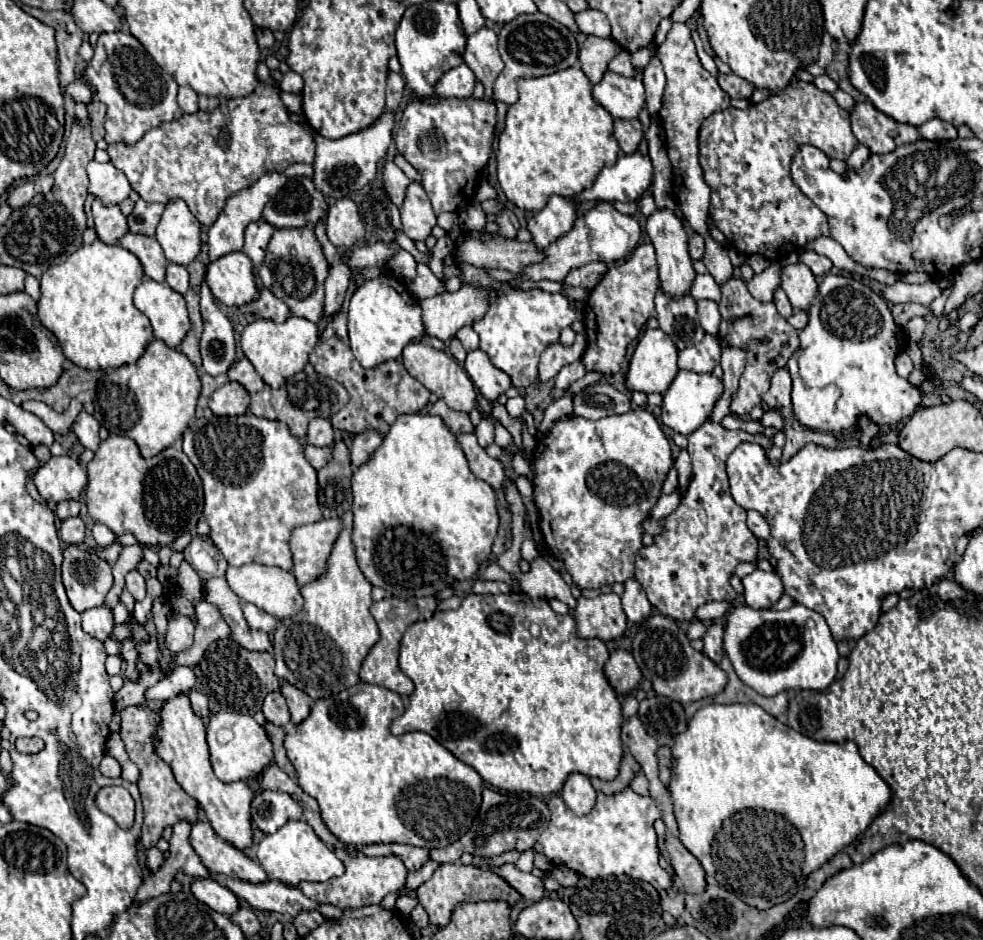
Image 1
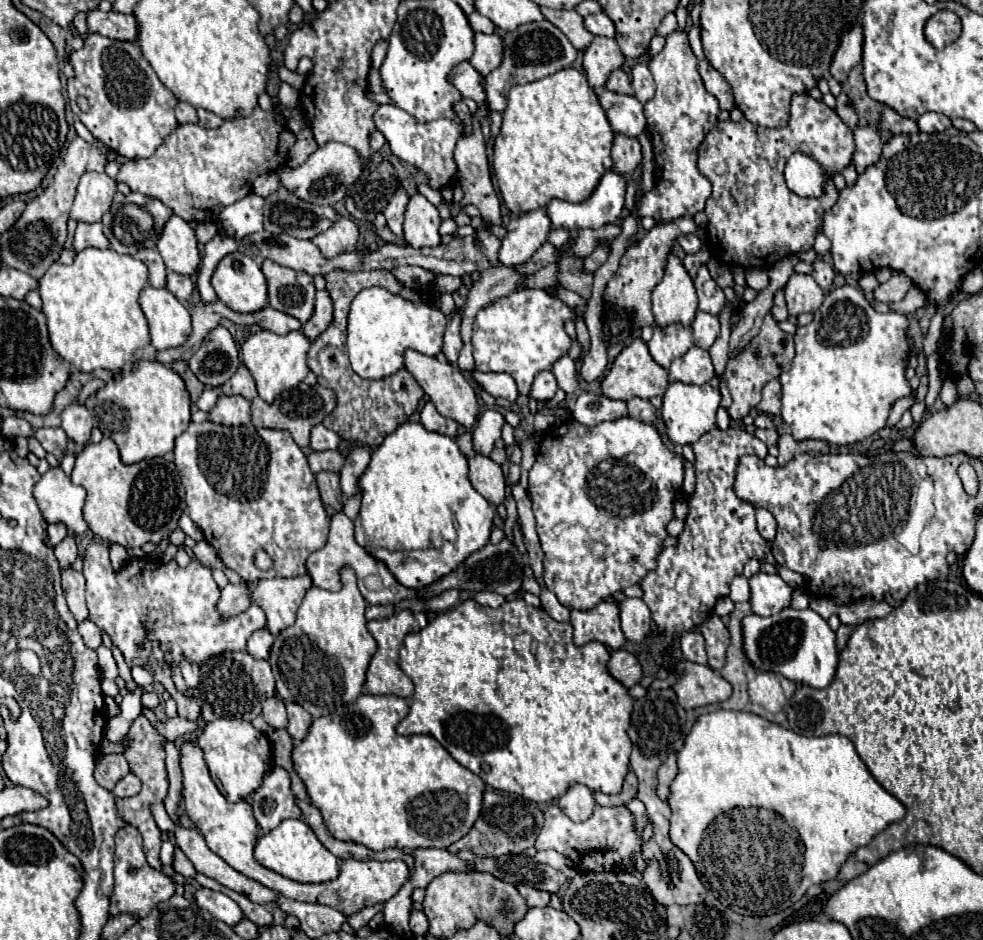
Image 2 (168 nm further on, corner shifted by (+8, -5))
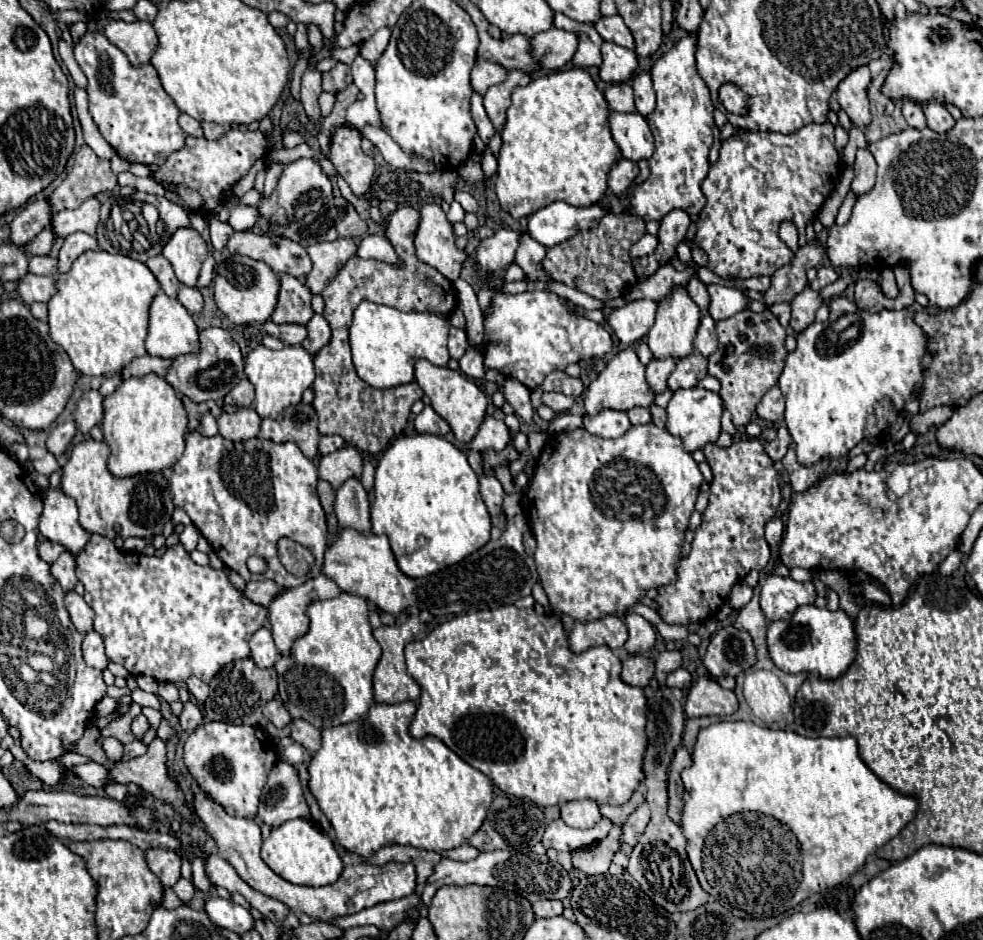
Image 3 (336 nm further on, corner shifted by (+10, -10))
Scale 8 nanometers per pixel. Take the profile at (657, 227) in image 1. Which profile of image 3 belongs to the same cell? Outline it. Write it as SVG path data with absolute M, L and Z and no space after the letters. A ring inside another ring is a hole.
M674 285L670 295L666 295L664 299L658 301L658 309L656 309L656 321L650 327L648 335L646 335L646 343L652 349L654 357L688 357L692 353L692 341L696 335L696 329L700 325L702 313L698 309L698 305L694 305L692 297L686 293L686 289L682 285Z

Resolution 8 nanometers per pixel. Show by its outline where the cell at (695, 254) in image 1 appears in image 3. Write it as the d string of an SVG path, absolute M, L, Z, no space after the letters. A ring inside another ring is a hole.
M692 275L688 285L686 285L686 291L690 293L690 297L696 301L696 305L700 307L700 311L706 311L708 307L708 293L706 293L706 285L696 277Z

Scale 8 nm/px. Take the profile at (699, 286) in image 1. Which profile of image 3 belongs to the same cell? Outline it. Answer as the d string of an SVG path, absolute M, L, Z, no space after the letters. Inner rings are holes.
M708 285L706 289L710 295L710 305L706 311L710 313L710 317L714 317L714 321L732 317L734 313L742 311L748 303L748 299L738 289L730 289L722 285Z

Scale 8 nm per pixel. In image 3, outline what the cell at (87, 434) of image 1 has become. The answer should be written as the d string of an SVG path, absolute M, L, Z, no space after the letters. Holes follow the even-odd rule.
M86 391L80 397L74 409L74 421L82 435L102 421L102 395L98 391Z

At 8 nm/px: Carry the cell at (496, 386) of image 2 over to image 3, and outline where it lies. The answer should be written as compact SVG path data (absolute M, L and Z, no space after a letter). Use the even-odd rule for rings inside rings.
M504 379L502 387L500 387L506 403L510 403L516 409L516 415L522 417L524 421L530 421L534 415L534 409L530 405L530 397L528 397L528 389L516 381L516 379Z

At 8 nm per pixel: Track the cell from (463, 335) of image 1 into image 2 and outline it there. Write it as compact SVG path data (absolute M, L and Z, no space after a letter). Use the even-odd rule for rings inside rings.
M464 344L462 352L460 352L460 358L458 358L458 366L466 372L472 372L474 370L474 356L472 356L472 344Z

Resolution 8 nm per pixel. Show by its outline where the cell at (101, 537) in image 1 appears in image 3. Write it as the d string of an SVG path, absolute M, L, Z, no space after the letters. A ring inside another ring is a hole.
M52 487L44 491L44 511L38 529L48 541L62 543L72 555L82 551L90 539L90 533L78 523L76 501Z

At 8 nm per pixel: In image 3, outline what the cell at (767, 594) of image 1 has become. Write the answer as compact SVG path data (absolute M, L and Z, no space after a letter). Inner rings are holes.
M770 575L760 589L760 607L768 621L790 619L796 607L812 603L814 597L812 583L798 583L790 577Z

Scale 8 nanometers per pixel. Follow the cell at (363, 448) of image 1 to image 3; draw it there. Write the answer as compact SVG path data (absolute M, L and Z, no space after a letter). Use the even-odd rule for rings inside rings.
M350 477L336 491L336 517L340 527L352 527L362 535L370 535L370 503L356 477Z

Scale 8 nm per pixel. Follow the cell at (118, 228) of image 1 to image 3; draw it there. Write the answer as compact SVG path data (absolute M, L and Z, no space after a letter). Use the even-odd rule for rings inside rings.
M72 233L72 235L68 235L64 245L62 245L62 249L60 249L60 257L58 257L60 273L66 273L72 267L72 263L76 261L76 257L80 257L88 249L92 249L92 251L100 249L96 237L86 235L86 233Z

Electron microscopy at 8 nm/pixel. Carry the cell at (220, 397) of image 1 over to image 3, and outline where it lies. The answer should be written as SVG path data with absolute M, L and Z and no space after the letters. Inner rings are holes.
M238 409L234 413L222 413L218 417L218 433L232 441L244 441L258 435L260 417L254 409Z

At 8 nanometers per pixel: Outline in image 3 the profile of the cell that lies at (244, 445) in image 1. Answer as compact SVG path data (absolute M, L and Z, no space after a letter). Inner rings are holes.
M198 431L188 433L186 451L174 463L172 477L170 477L174 505L184 509L190 515L192 523L196 525L200 535L206 537L206 541L212 545L214 553L222 559L222 563L228 569L240 573L244 581L274 581L276 585L282 585L282 589L298 587L304 581L320 575L322 569L322 561L324 561L322 557L328 545L328 529L326 529L324 509L318 501L316 483L318 483L316 465L308 457L304 457L304 453L294 443L274 443L270 439L258 439L258 437L246 441L230 441L224 439L222 435L204 437ZM282 537L288 537L304 545L306 549L310 549L310 553L316 559L310 575L294 577L284 569L276 549L276 543ZM250 555L260 555L262 559L266 559L268 571L264 575L254 575L246 569L246 559Z

